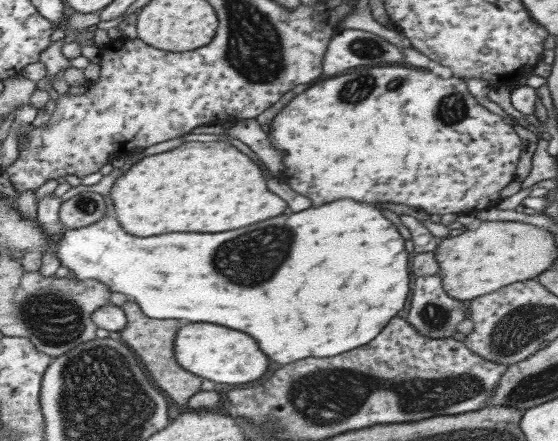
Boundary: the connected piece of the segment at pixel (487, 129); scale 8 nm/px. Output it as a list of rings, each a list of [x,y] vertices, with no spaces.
[[[357,66],[351,70],[351,74],[335,76],[329,80],[323,80],[307,88],[305,92],[295,95],[283,106],[279,113],[272,119],[268,131],[270,145],[275,150],[283,152],[281,164],[283,164],[283,176],[285,184],[289,184],[291,190],[295,190],[301,196],[307,196],[313,206],[327,204],[331,200],[327,198],[351,198],[355,202],[393,202],[409,207],[419,208],[430,214],[460,214],[475,212],[487,207],[493,207],[499,202],[499,192],[514,180],[516,164],[521,150],[521,139],[511,126],[501,121],[501,117],[492,114],[481,107],[475,98],[467,91],[463,80],[459,77],[443,79],[430,73],[426,68],[413,70],[413,68],[399,68],[399,66],[379,66],[379,68],[365,68]]]

